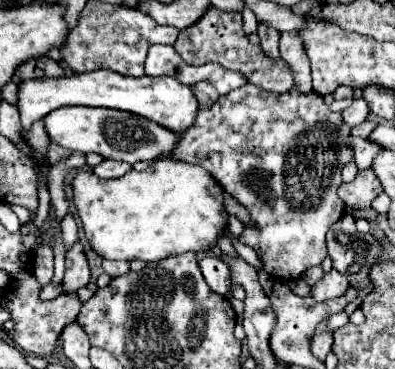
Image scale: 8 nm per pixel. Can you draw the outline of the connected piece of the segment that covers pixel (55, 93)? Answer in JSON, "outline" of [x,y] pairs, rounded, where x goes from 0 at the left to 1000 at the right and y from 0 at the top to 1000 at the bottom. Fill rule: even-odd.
{"outline":[[[241,190],[210,195],[159,211],[104,211],[58,222],[48,233],[48,304],[58,352],[73,352],[84,331],[109,325],[124,304],[159,293],[159,287],[256,287],[256,293],[291,293],[316,298],[372,325],[387,325],[448,363],[463,363],[499,314],[499,266],[489,260],[478,233],[463,233],[453,217],[433,206],[311,206],[286,190]]]}

